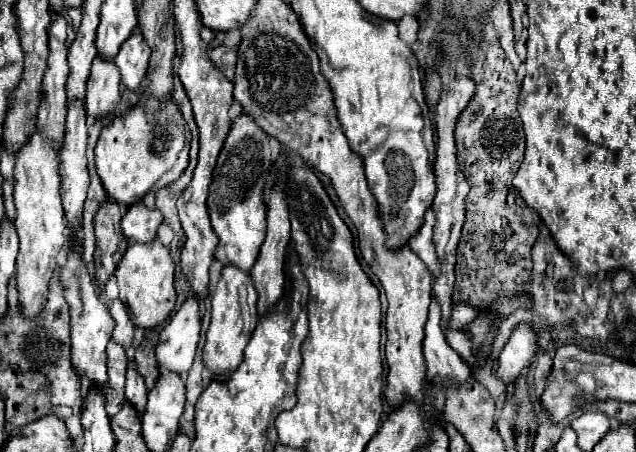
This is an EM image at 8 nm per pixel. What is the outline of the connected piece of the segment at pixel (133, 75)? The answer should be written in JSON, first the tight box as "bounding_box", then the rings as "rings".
{"bounding_box":[115,34,151,90],"rings":[[[131,34],[123,42],[115,58],[115,64],[121,70],[121,84],[127,90],[137,90],[141,86],[141,80],[149,68],[149,58],[151,58],[151,48],[147,46],[141,34]]]}

